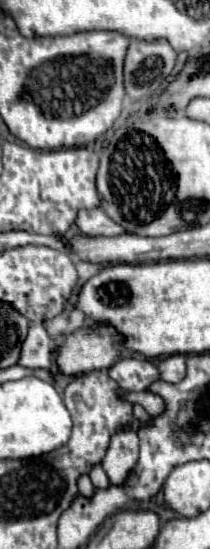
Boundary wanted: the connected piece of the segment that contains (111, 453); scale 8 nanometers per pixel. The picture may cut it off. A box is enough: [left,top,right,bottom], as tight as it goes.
[103,429,139,485]

